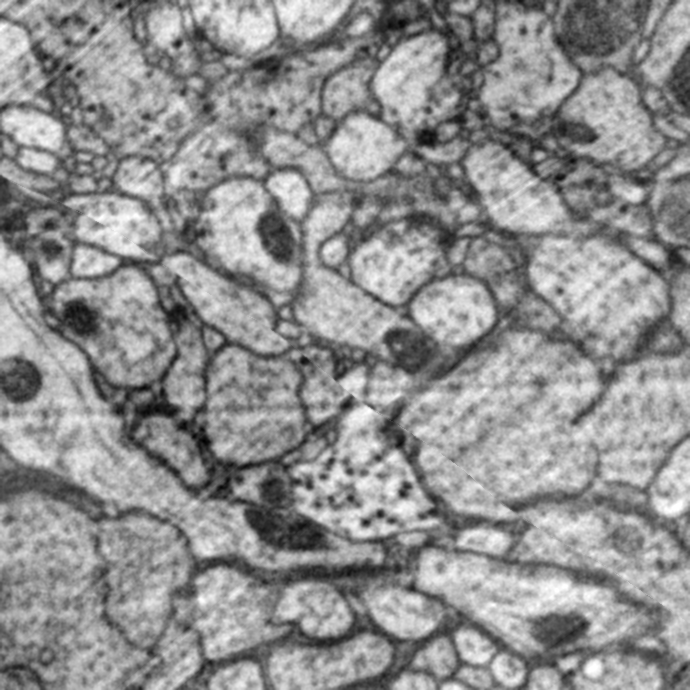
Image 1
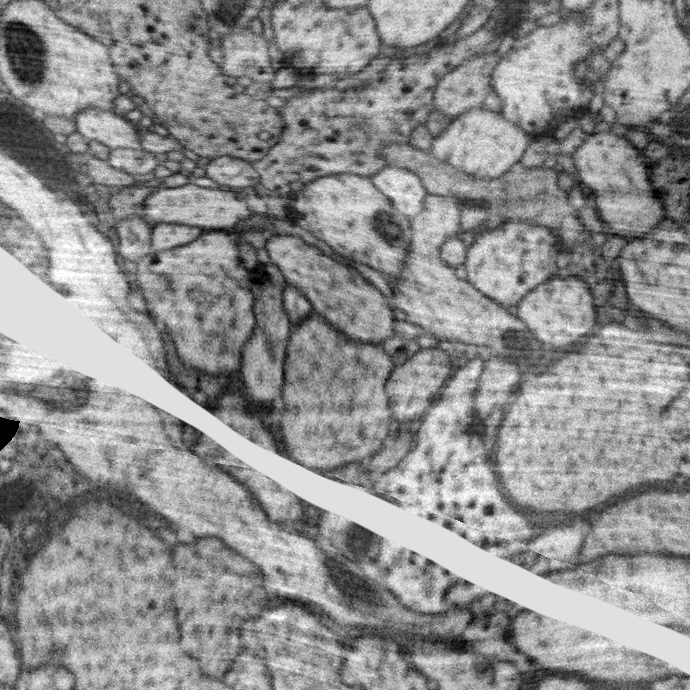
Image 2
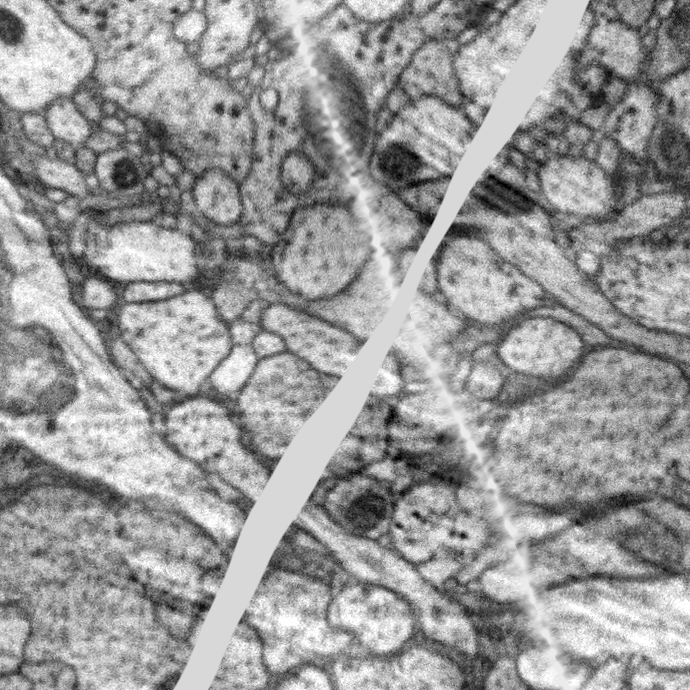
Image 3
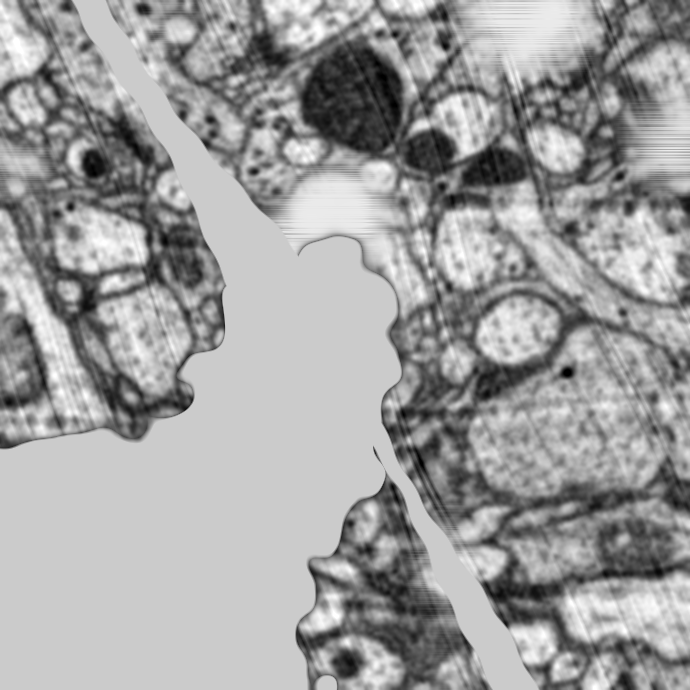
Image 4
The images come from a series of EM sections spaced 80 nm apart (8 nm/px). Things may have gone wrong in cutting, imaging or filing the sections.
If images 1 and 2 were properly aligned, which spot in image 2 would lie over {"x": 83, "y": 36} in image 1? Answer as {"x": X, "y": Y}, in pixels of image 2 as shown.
{"x": 160, "y": 57}

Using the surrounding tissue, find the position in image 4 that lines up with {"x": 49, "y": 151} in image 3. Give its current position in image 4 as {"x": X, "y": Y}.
{"x": 18, "y": 141}

